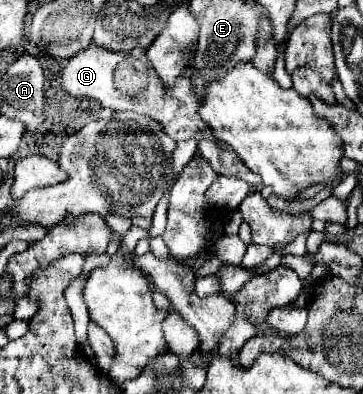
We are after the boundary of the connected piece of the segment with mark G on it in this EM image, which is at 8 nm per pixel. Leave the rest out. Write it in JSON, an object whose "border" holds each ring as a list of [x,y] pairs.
{"border":[[[91,43],[87,49],[69,57],[61,71],[57,73],[57,83],[63,93],[71,97],[89,97],[99,101],[101,107],[113,111],[135,111],[139,115],[149,115],[159,121],[163,131],[175,141],[185,141],[187,137],[197,137],[205,129],[205,123],[197,115],[197,95],[189,87],[187,77],[179,77],[173,87],[165,87],[157,71],[131,53],[115,53]]]}

